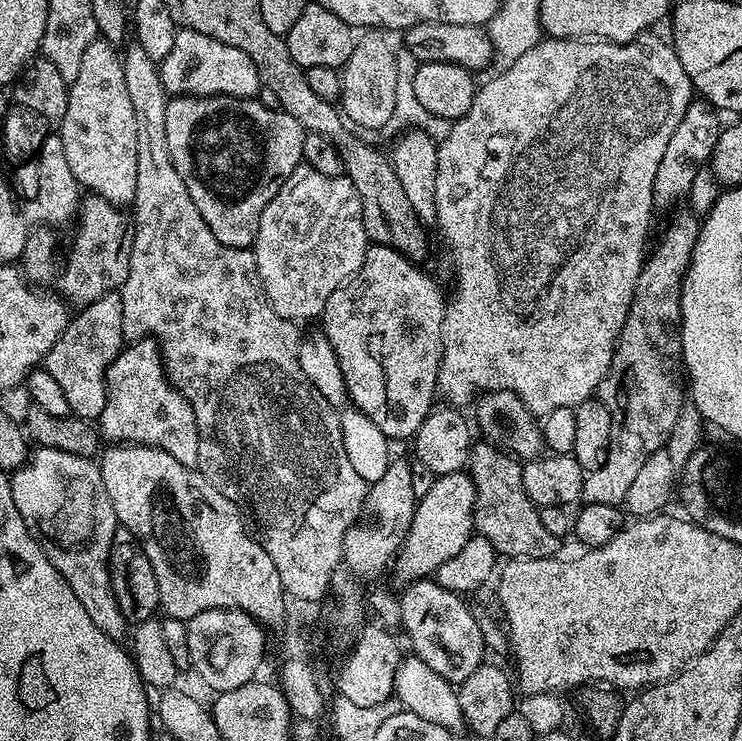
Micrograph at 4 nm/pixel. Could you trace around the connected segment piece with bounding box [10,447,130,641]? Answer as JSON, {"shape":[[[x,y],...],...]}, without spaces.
{"shape":[[[37,447],[25,464],[11,473],[10,483],[14,506],[18,506],[18,514],[22,514],[22,522],[26,522],[28,533],[40,543],[40,549],[50,558],[58,574],[66,578],[70,590],[78,594],[78,602],[82,602],[86,614],[90,614],[90,619],[94,621],[94,626],[98,626],[98,630],[102,630],[102,634],[111,640],[123,641],[130,625],[118,606],[118,598],[114,598],[108,569],[110,546],[114,542],[118,521],[110,502],[110,494],[106,494],[106,486],[102,486],[99,463],[86,456],[66,454],[66,450]]]}

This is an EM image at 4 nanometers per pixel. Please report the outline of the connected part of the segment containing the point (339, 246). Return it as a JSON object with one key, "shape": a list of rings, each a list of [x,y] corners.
{"shape":[[[301,163],[294,174],[286,178],[282,190],[274,194],[266,210],[262,210],[254,245],[256,275],[260,277],[260,287],[268,298],[268,304],[282,318],[293,322],[312,320],[315,316],[317,319],[323,313],[330,294],[334,294],[334,290],[355,276],[366,258],[369,246],[366,226],[362,222],[360,195],[347,176],[318,174],[318,170]]]}

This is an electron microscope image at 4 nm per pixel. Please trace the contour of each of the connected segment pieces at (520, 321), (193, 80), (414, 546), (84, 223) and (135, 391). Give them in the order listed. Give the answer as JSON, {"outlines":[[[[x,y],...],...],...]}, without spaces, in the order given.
{"outlines":[[[[645,34],[637,36],[629,44],[614,44],[611,40],[599,38],[581,38],[578,40],[554,40],[551,38],[541,39],[540,43],[532,49],[522,54],[508,72],[500,75],[493,75],[493,80],[488,80],[485,84],[479,85],[474,102],[470,110],[462,119],[455,121],[450,130],[450,134],[438,144],[438,187],[434,190],[436,199],[436,223],[435,227],[440,228],[444,235],[444,244],[448,247],[448,252],[452,255],[452,264],[456,267],[456,293],[451,293],[444,310],[444,329],[442,338],[444,339],[444,357],[440,363],[440,373],[436,383],[436,391],[441,401],[452,406],[464,406],[468,399],[479,397],[486,392],[513,392],[521,402],[523,402],[533,416],[542,418],[550,414],[550,410],[562,410],[563,408],[577,408],[584,400],[593,399],[594,393],[599,389],[604,381],[604,375],[612,365],[612,355],[616,353],[616,339],[620,336],[622,326],[626,322],[626,314],[630,310],[630,302],[634,298],[634,286],[638,282],[640,267],[646,259],[646,247],[644,243],[648,240],[648,223],[652,220],[654,205],[654,178],[658,175],[658,162],[662,162],[662,153],[670,142],[674,129],[678,122],[682,122],[682,114],[692,104],[694,99],[694,89],[686,70],[682,70],[682,62],[678,62],[676,49],[672,47],[667,39],[659,40],[656,34]]],[[[180,28],[177,31],[170,54],[166,54],[166,58],[159,61],[158,67],[162,78],[162,86],[172,96],[239,96],[241,98],[252,98],[257,95],[256,91],[261,91],[262,88],[258,78],[258,70],[254,70],[254,62],[250,62],[250,58],[246,58],[246,54],[242,54],[242,50],[238,50],[238,46],[226,46],[226,42],[218,42],[218,38],[210,38],[210,34],[198,34],[198,30],[190,30],[189,28]]],[[[467,471],[437,476],[429,492],[416,501],[413,522],[410,523],[403,547],[394,560],[396,576],[401,580],[401,585],[407,586],[413,580],[431,577],[438,566],[442,566],[442,562],[454,558],[454,554],[458,554],[458,550],[466,546],[466,542],[474,534],[472,515],[475,505],[476,487]]],[[[88,194],[81,199],[75,221],[76,237],[64,264],[64,273],[57,278],[55,288],[69,305],[81,309],[90,302],[98,302],[98,298],[107,292],[124,287],[130,274],[130,250],[134,246],[136,229],[133,217],[124,212],[127,211],[121,205],[106,202],[106,198],[101,196]]],[[[136,338],[121,348],[108,368],[106,386],[108,387],[106,406],[98,421],[98,431],[105,441],[112,444],[145,444],[147,448],[166,450],[166,454],[170,454],[170,458],[178,458],[182,466],[196,468],[200,445],[198,422],[194,418],[190,402],[186,402],[183,394],[169,382],[168,375],[164,373],[164,360],[160,357],[160,348],[155,340]]]]}

